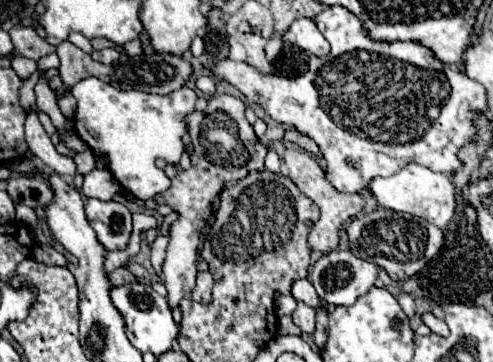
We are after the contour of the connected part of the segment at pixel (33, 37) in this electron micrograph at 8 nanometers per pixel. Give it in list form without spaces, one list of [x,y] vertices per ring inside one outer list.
[[[15,24],[15,26],[9,30],[9,36],[11,36],[11,40],[13,40],[15,50],[17,50],[21,56],[25,56],[25,58],[39,60],[39,58],[55,52],[55,46],[51,46],[45,38],[41,38],[31,26]]]

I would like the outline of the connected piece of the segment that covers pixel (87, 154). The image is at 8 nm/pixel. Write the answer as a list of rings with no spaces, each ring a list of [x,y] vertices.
[[[89,148],[83,150],[83,152],[79,152],[79,154],[75,154],[73,160],[77,164],[77,172],[83,174],[83,176],[89,174],[91,170],[95,170],[95,154]]]

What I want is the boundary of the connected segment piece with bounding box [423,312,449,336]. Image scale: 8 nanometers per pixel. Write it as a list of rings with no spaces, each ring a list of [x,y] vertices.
[[[423,314],[423,322],[435,332],[435,334],[439,334],[439,336],[449,336],[449,328],[447,328],[447,324],[445,324],[445,320],[439,320],[439,318],[435,318],[433,314]]]

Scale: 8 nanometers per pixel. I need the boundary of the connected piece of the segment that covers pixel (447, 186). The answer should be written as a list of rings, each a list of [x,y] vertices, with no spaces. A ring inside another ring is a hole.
[[[407,164],[403,170],[387,178],[373,178],[369,190],[379,200],[381,206],[391,208],[395,212],[407,212],[407,214],[419,216],[439,228],[447,228],[447,224],[455,218],[457,190],[455,190],[451,176],[437,174],[419,164]]]

